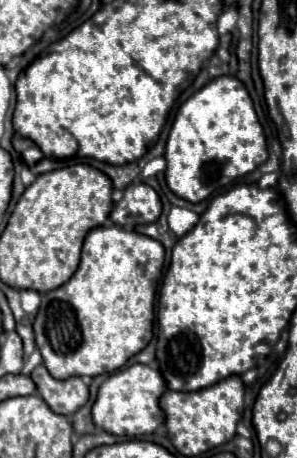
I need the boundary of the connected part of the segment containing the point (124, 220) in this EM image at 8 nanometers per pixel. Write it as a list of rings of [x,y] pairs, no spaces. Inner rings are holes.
[[[141,181],[129,185],[119,203],[111,211],[111,221],[125,225],[149,225],[161,215],[161,199],[157,191]]]

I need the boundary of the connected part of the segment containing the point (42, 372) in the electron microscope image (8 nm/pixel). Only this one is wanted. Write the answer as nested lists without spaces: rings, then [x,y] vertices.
[[[39,365],[31,373],[31,379],[37,383],[37,391],[45,403],[59,415],[71,417],[89,399],[89,385],[85,385],[81,377],[59,381],[49,375],[45,365]]]

